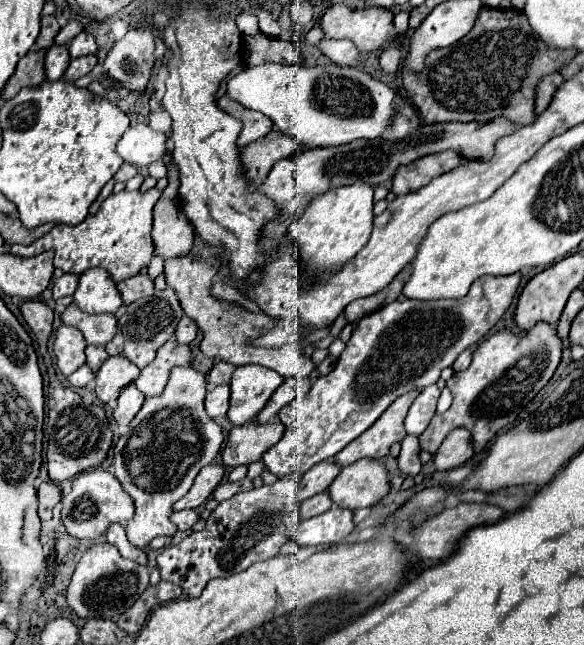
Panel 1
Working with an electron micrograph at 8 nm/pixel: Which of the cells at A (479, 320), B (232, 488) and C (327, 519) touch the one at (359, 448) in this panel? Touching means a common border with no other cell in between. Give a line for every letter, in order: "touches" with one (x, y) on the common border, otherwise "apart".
A: touches (376, 421)
B: apart
C: apart

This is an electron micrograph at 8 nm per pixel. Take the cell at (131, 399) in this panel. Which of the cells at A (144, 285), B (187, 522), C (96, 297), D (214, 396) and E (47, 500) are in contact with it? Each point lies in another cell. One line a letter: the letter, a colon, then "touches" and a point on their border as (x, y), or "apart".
A: apart
B: apart
C: apart
D: apart
E: apart

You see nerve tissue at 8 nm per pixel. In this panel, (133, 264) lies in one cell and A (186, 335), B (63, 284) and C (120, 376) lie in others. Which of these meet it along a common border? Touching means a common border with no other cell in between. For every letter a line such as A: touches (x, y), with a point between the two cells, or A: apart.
A: apart
B: touches (72, 272)
C: apart

